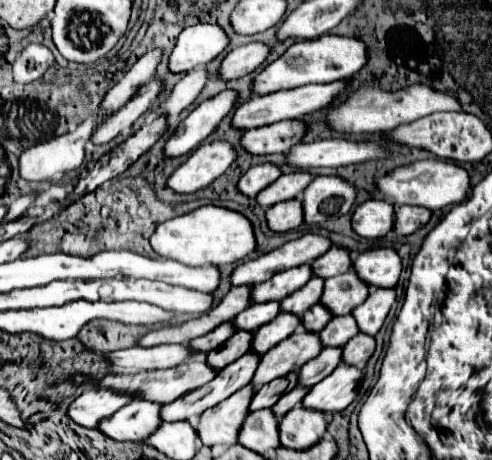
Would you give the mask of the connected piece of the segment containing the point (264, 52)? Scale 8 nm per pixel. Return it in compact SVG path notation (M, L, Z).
M259 41L237 47L225 55L221 63L221 75L225 79L239 79L243 75L249 75L269 57L269 53L271 53L271 47Z

